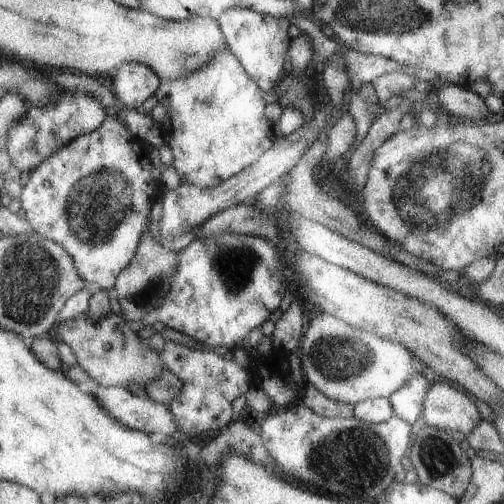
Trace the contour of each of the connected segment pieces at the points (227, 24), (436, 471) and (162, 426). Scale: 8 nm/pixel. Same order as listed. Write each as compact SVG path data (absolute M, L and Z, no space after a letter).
M227 9L214 20L220 28L231 54L241 63L243 70L259 87L259 90L273 90L275 83L285 74L287 49L290 38L287 28L289 18L275 18L249 9Z
M422 424L412 435L407 454L409 458L405 458L404 461L409 467L413 464L413 470L417 472L416 480L421 484L439 488L454 499L458 499L468 487L472 475L470 460L465 455L464 443L455 441L450 431Z
M97 386L95 398L99 400L101 408L113 416L125 428L135 428L141 432L157 432L157 434L171 434L175 424L168 406L148 398L139 398L123 387Z

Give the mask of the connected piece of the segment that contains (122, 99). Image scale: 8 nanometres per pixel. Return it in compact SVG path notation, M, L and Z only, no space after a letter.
M123 64L113 78L111 93L123 112L140 110L142 102L152 96L159 85L160 78L148 66Z

